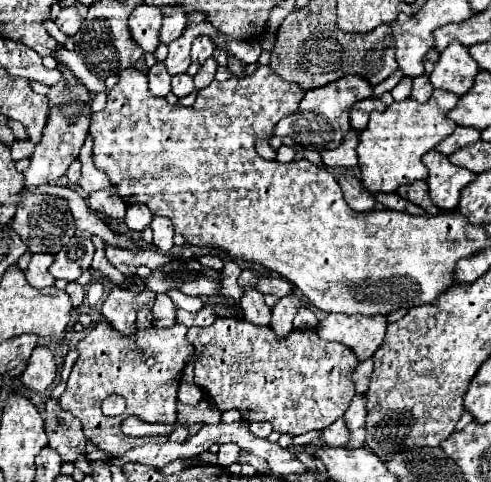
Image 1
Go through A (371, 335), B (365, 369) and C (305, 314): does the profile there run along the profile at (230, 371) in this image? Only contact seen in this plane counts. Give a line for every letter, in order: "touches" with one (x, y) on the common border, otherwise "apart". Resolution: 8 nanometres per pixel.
A: touches (338, 342)
B: touches (352, 380)
C: touches (304, 330)

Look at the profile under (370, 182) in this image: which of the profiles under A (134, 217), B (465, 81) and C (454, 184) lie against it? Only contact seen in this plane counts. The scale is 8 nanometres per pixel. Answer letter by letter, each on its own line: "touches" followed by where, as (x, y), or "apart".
A: apart
B: touches (448, 91)
C: touches (424, 164)

